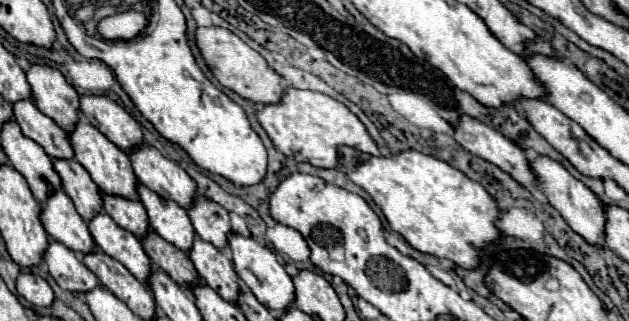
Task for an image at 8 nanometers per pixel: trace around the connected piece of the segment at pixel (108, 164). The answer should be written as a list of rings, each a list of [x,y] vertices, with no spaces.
[[[79,120],[69,136],[71,146],[75,148],[75,160],[91,174],[91,178],[95,180],[95,184],[99,184],[99,188],[107,194],[117,194],[117,196],[125,196],[125,198],[137,198],[137,176],[133,174],[129,156],[125,150],[117,148],[111,140],[107,140],[95,126],[91,126],[85,120]]]

